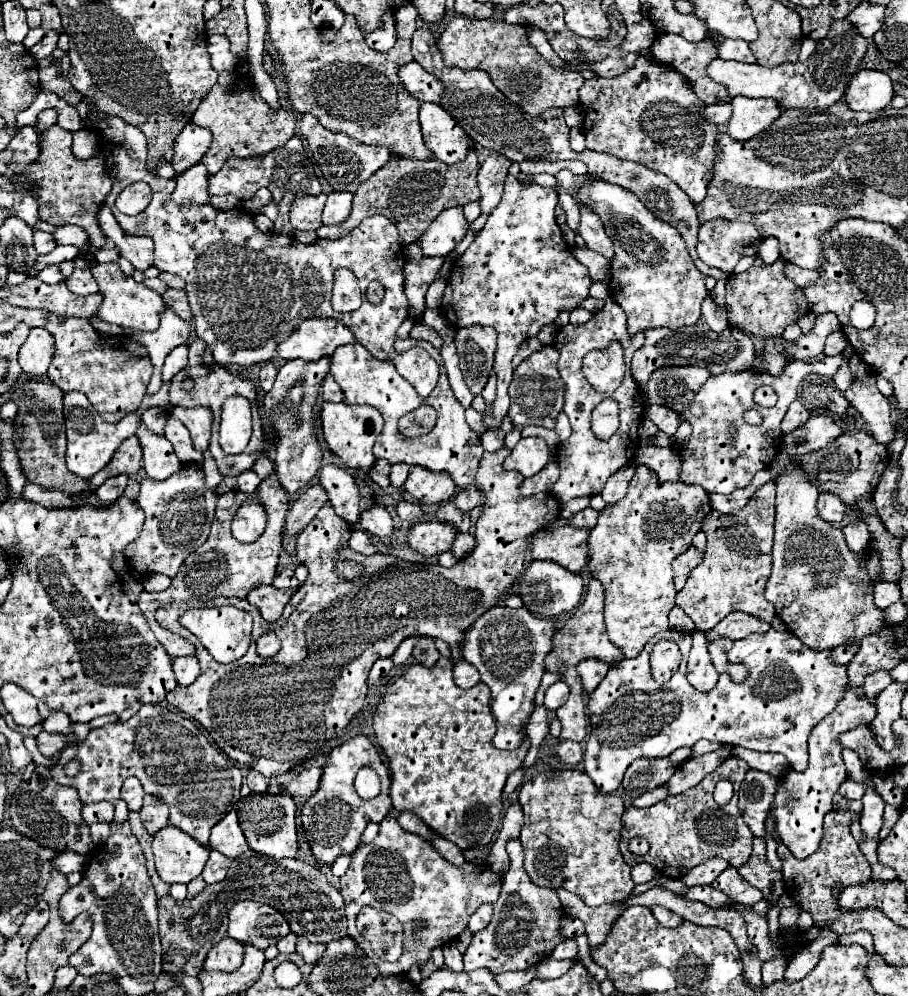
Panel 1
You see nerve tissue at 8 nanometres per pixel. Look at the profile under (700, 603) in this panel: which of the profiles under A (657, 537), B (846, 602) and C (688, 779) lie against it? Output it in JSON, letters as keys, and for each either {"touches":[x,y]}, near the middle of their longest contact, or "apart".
{"A":{"touches":[704,520]},"B":{"touches":[771,551]},"C":"apart"}

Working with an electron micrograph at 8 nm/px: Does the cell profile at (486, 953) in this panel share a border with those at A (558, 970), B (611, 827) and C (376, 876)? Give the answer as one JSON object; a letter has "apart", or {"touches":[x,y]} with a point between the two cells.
{"A":{"touches":[540,960]},"B":{"touches":[527,873]},"C":{"touches":[499,891]}}

